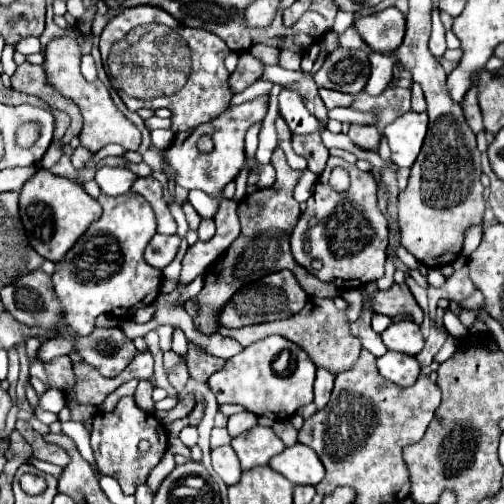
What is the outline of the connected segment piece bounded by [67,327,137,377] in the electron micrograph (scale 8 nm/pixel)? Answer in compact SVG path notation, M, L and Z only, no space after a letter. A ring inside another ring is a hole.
M95 329L89 337L67 337L77 345L77 353L103 377L117 377L137 355L135 345L121 329Z

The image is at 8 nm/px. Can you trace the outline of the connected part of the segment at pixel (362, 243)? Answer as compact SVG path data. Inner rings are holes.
M331 157L327 161L325 171L317 179L315 193L309 197L305 213L299 217L291 233L291 253L295 261L307 271L313 271L321 281L335 283L339 291L353 289L357 285L365 285L369 281L379 279L385 273L385 251L389 245L389 231L387 231L387 221L377 207L375 191L377 191L377 179L373 173L361 171L339 157ZM333 167L345 167L349 171L351 187L347 193L335 193L329 187L329 173ZM313 215L319 217L317 227L307 225ZM305 241L309 241L311 255L305 253L303 249ZM311 259L321 259L323 269L315 271L311 267Z

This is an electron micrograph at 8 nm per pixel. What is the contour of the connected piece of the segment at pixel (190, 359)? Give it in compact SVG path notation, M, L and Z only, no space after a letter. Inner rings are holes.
M189 343L189 353L187 353L187 367L189 367L189 375L195 379L195 381L201 381L201 383L207 383L207 379L223 369L225 361L223 359L217 359L217 357L209 357L203 349L197 349L197 345Z

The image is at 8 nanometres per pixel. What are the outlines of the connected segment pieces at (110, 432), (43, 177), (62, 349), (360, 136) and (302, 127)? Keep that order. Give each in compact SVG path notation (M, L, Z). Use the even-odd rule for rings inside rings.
M123 397L111 413L97 413L93 417L91 447L95 453L95 463L101 475L109 475L119 481L125 495L133 495L137 485L145 483L151 469L161 461L167 449L167 437L161 423L135 405L133 397ZM139 441L149 441L147 455L139 453Z
M39 169L19 193L19 215L31 247L53 263L61 261L85 229L101 217L101 205L85 193L85 189L65 177L57 177L47 169Z
M51 339L51 341L47 341L47 343L41 345L39 357L41 357L43 361L51 361L51 359L57 357L57 355L71 355L73 351L75 351L75 347L73 347L71 341L65 341L65 339Z
M351 125L349 127L349 139L365 149L365 151L379 151L379 145L381 145L381 135L377 131L377 127L363 127L363 125Z
M281 89L279 113L287 121L291 133L313 133L319 129L319 121L307 111L303 99L295 91Z

